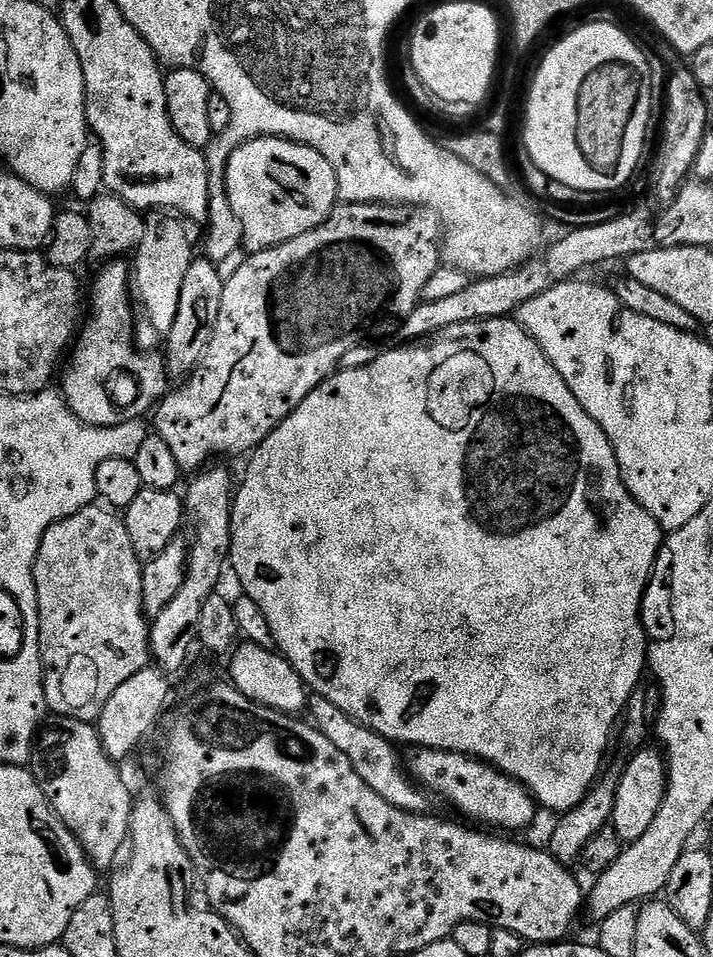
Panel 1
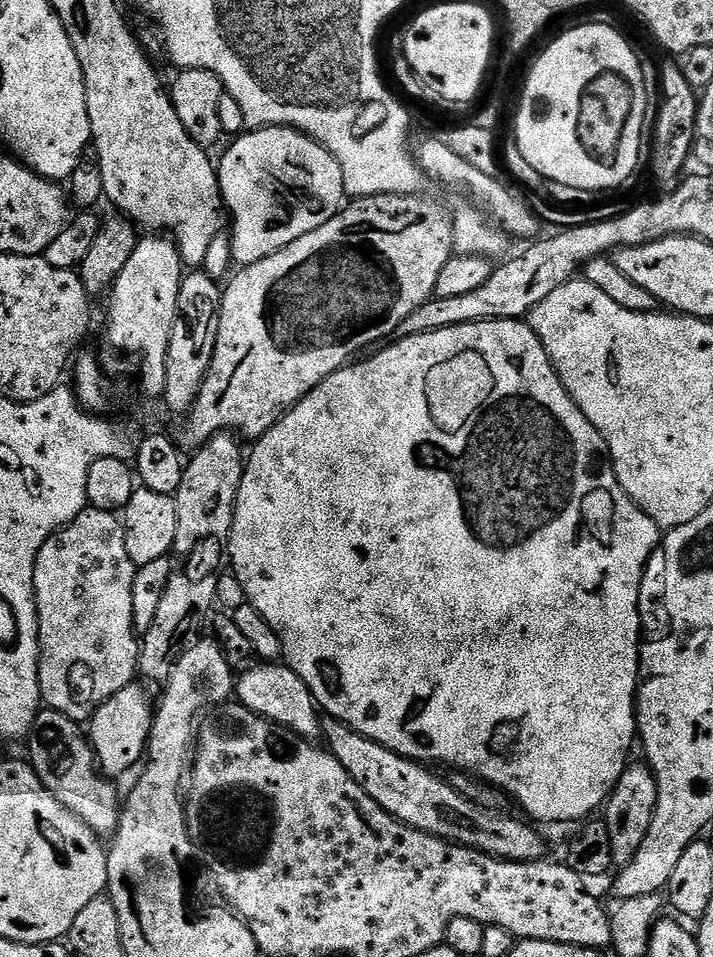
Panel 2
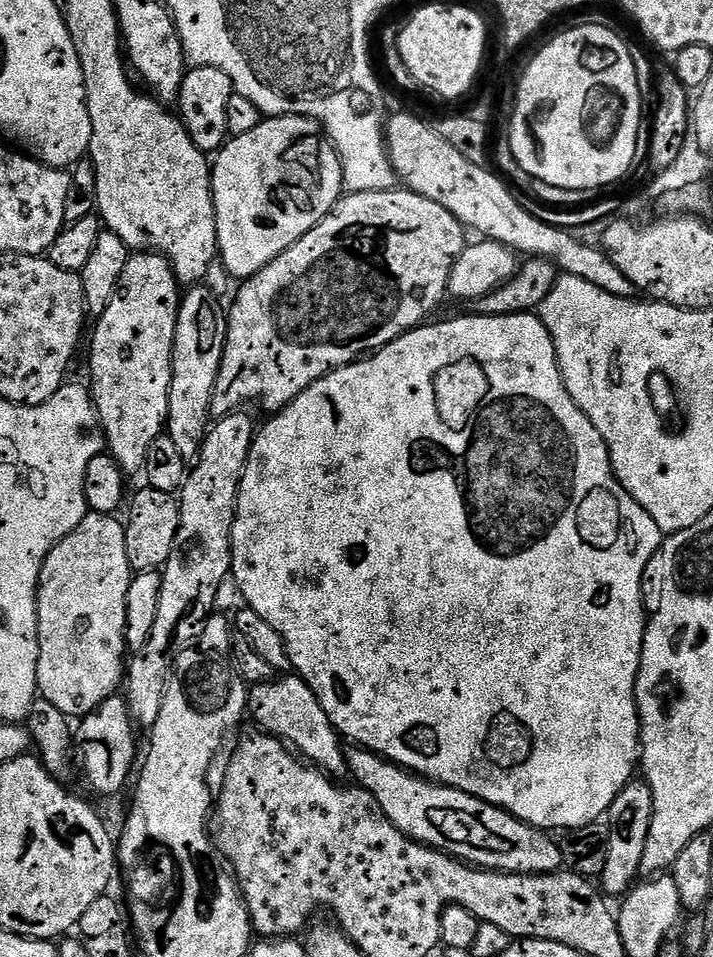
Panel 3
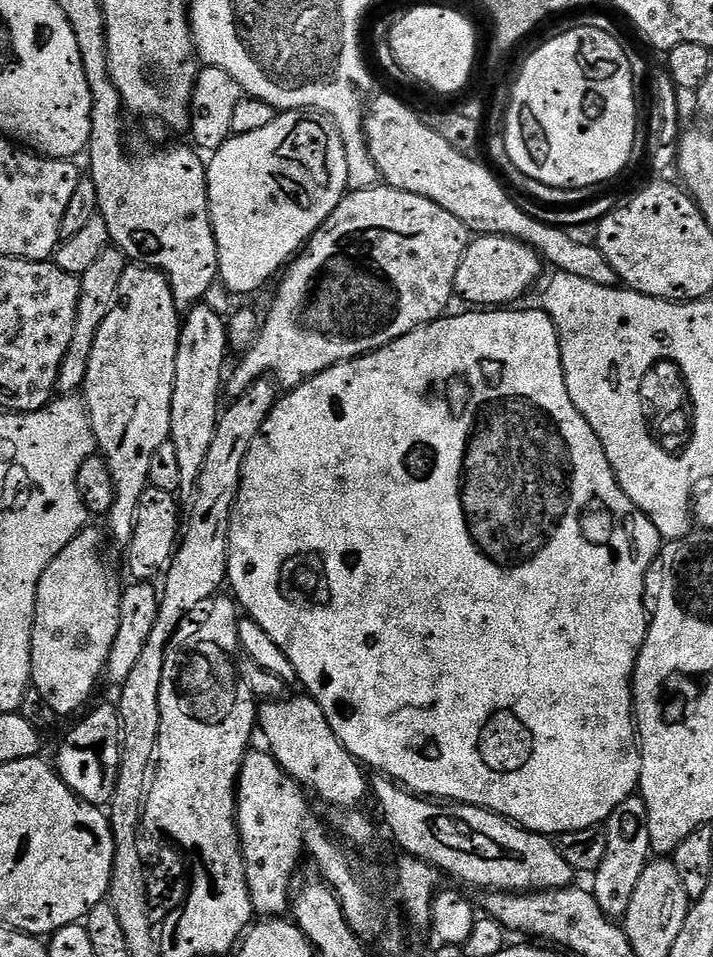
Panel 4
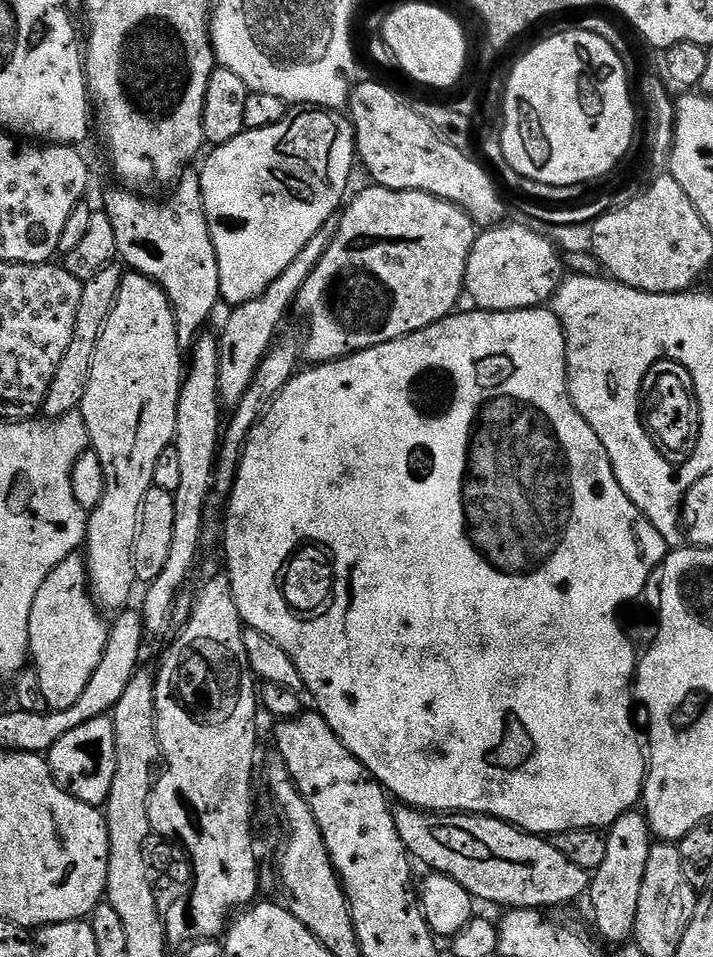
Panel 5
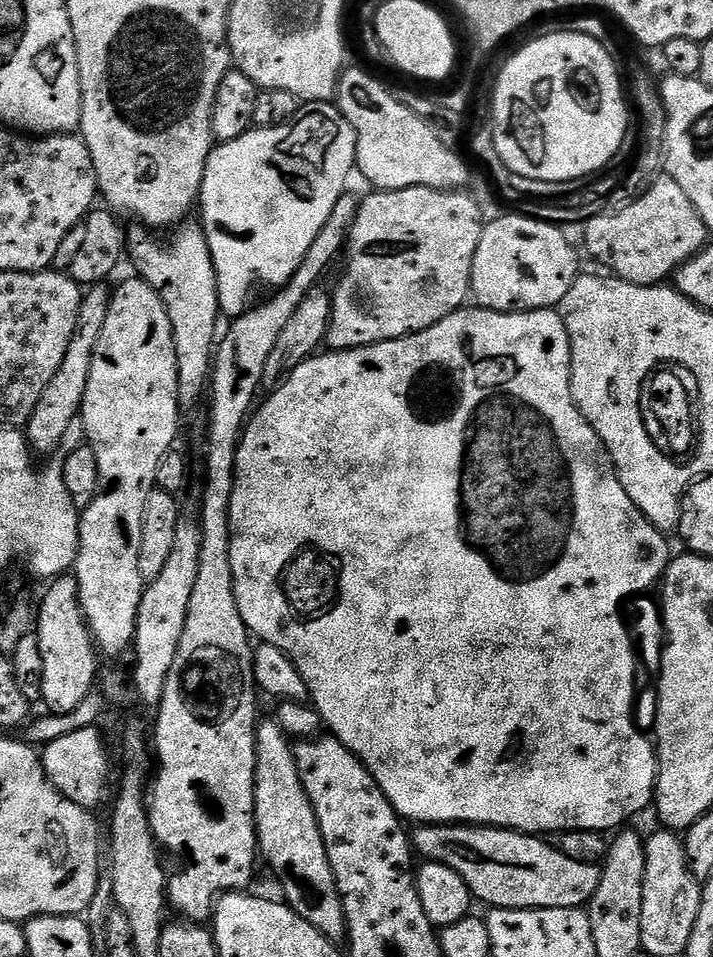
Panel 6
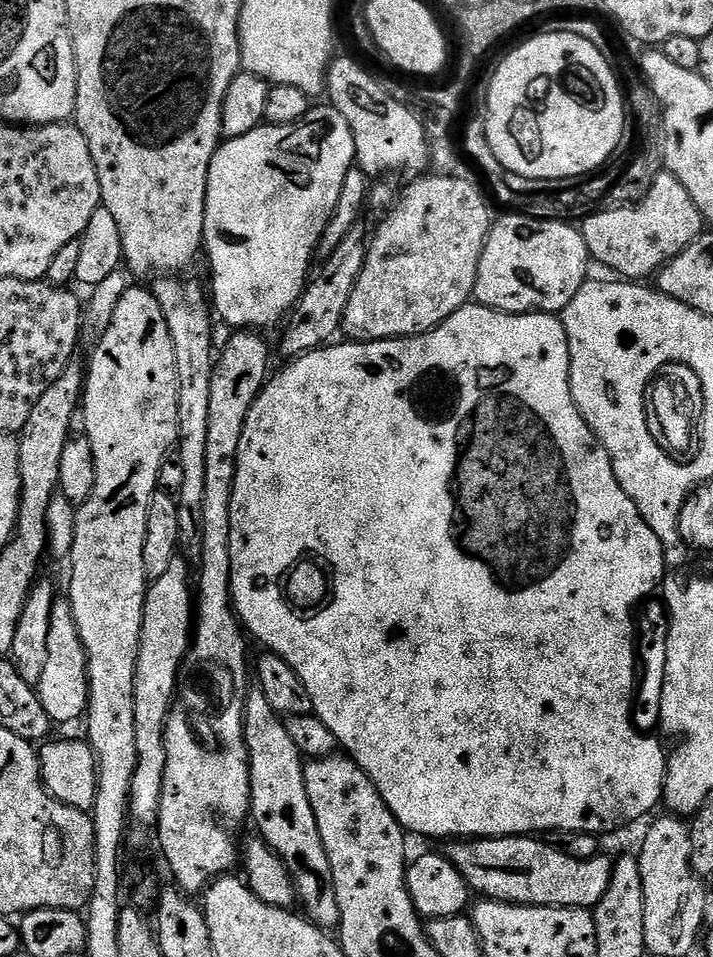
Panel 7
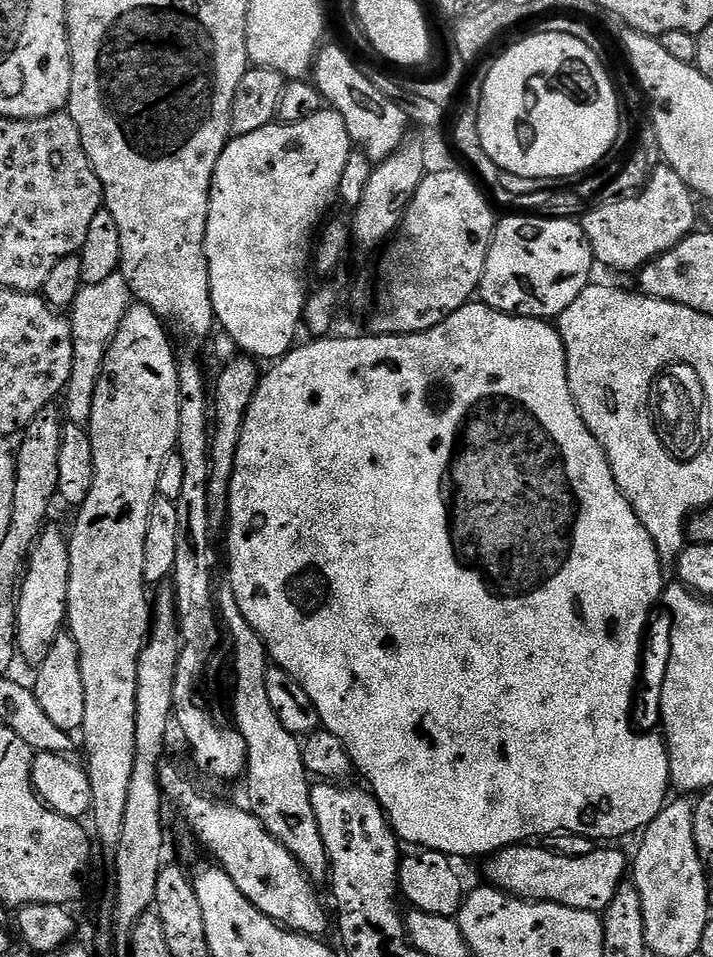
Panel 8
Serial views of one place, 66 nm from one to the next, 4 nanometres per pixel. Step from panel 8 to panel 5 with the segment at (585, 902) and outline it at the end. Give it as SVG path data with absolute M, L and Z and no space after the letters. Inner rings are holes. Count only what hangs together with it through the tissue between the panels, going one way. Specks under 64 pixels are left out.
M407 806L397 807L394 811L394 826L398 826L398 838L402 838L402 846L406 846L408 855L413 861L422 863L432 872L440 872L444 876L454 878L454 882L458 882L458 886L466 886L466 890L477 901L485 900L488 904L501 904L504 910L549 910L548 908L556 908L559 904L568 904L571 900L576 900L585 895L590 887L590 873L582 870L582 866L574 866L574 862L568 861L562 854L558 854L558 850L554 850L551 839L545 838L540 834L531 832L523 832L521 828L517 828L515 824L507 824L505 820L499 820L493 816L473 816L462 812L453 812L445 814L443 812L422 812L419 808L409 808Z

